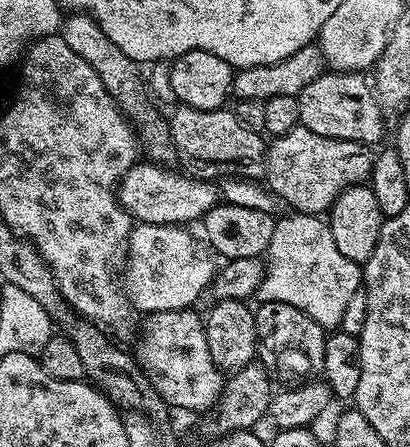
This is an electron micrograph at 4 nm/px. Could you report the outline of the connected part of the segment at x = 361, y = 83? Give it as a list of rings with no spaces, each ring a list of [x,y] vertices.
[[[325,72],[318,76],[318,80],[310,80],[310,84],[306,84],[306,88],[302,88],[302,92],[295,97],[300,125],[318,136],[326,136],[334,140],[350,140],[363,146],[377,145],[376,142],[384,134],[386,116],[381,112],[380,102],[369,79],[367,82],[364,77],[365,75],[360,72]]]

